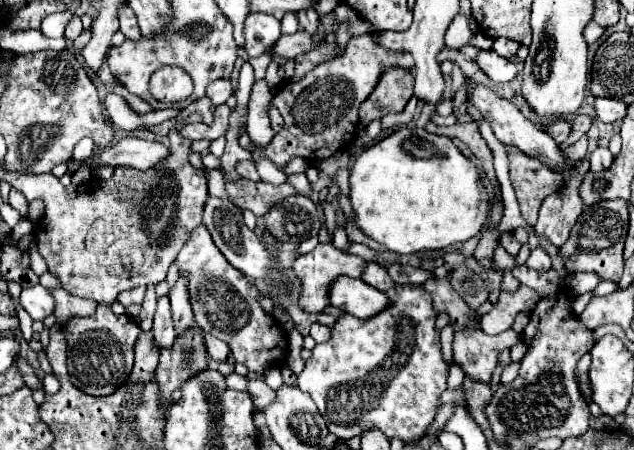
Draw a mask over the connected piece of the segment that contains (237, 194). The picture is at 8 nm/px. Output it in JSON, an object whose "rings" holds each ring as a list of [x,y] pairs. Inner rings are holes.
{"rings":[[[225,179],[225,191],[227,191],[227,195],[233,199],[233,203],[237,207],[249,209],[257,217],[261,217],[279,199],[285,199],[287,195],[297,193],[287,183],[283,183],[283,185],[269,185],[269,183],[263,183],[263,181],[257,183],[257,181],[251,181],[251,179],[237,179],[233,183],[229,183]]]}

